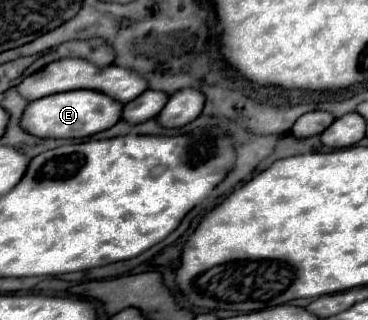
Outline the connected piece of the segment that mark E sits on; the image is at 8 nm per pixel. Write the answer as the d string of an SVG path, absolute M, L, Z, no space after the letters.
M74 90L30 102L20 118L20 128L36 138L86 138L112 128L118 122L120 112L122 104L114 102L102 92Z

